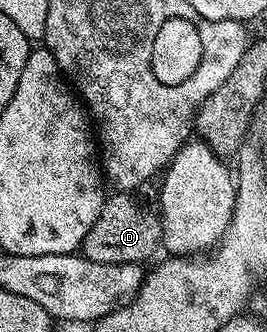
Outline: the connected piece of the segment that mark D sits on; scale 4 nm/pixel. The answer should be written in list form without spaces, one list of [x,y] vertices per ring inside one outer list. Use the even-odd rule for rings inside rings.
[[[112,193],[105,198],[98,221],[86,233],[82,255],[92,262],[147,264],[147,259],[161,246],[160,220],[155,210],[147,211],[136,204],[132,193]]]

